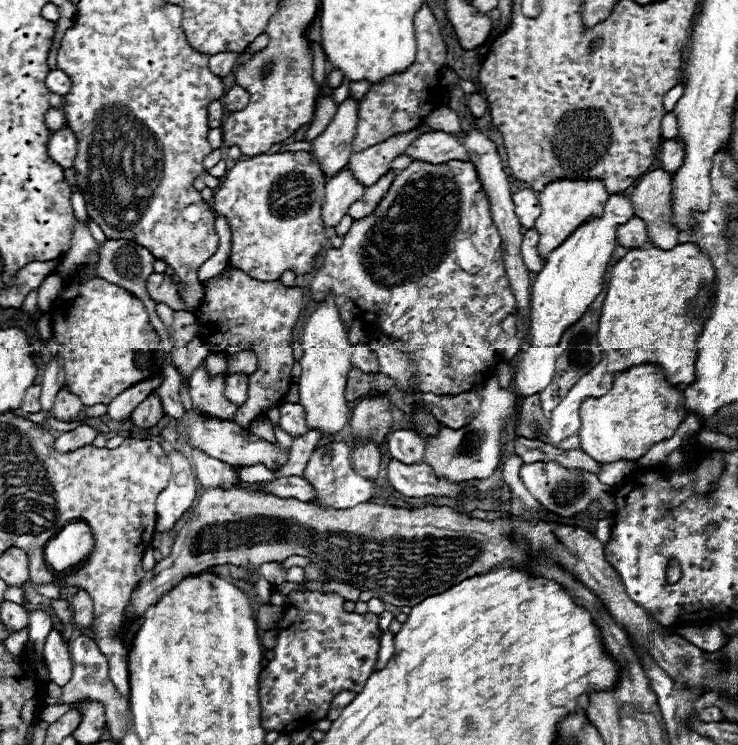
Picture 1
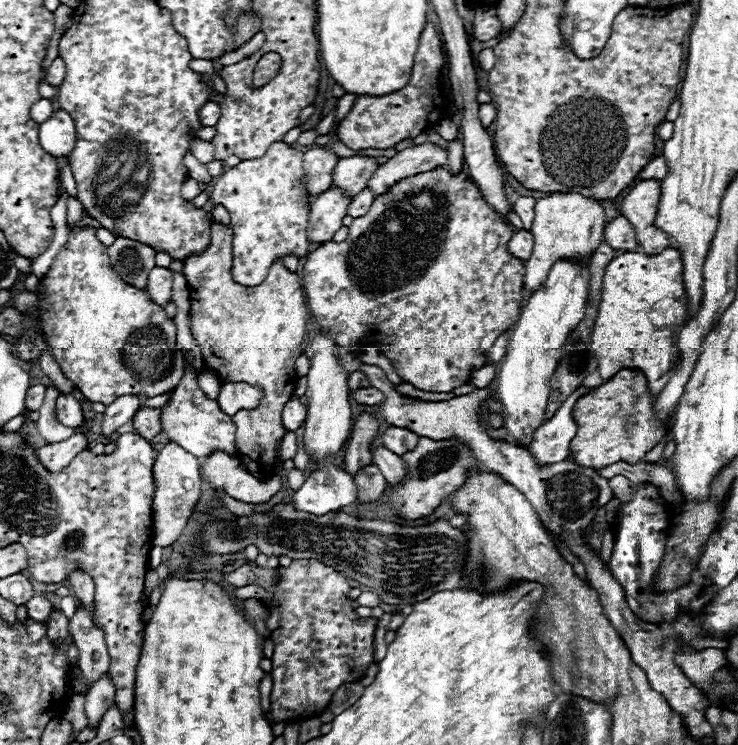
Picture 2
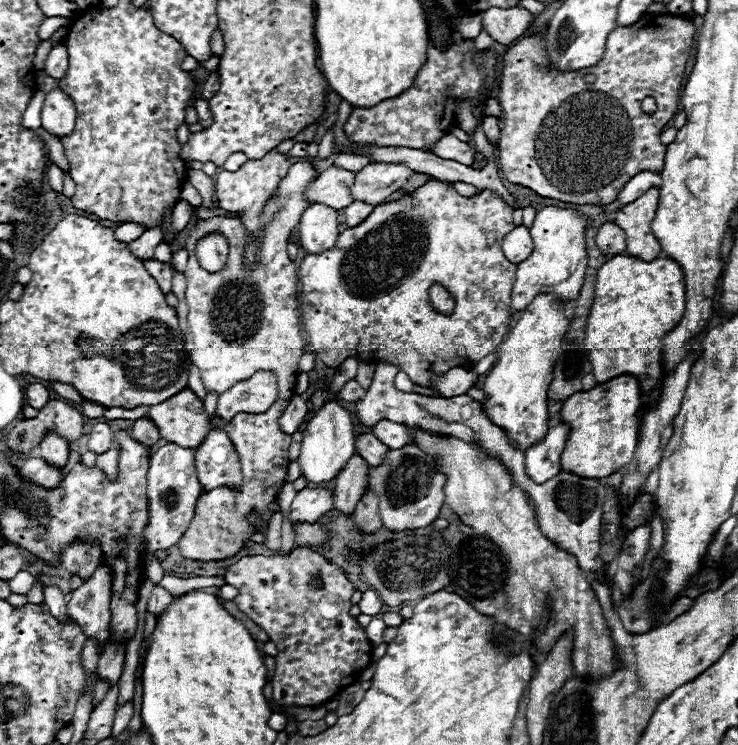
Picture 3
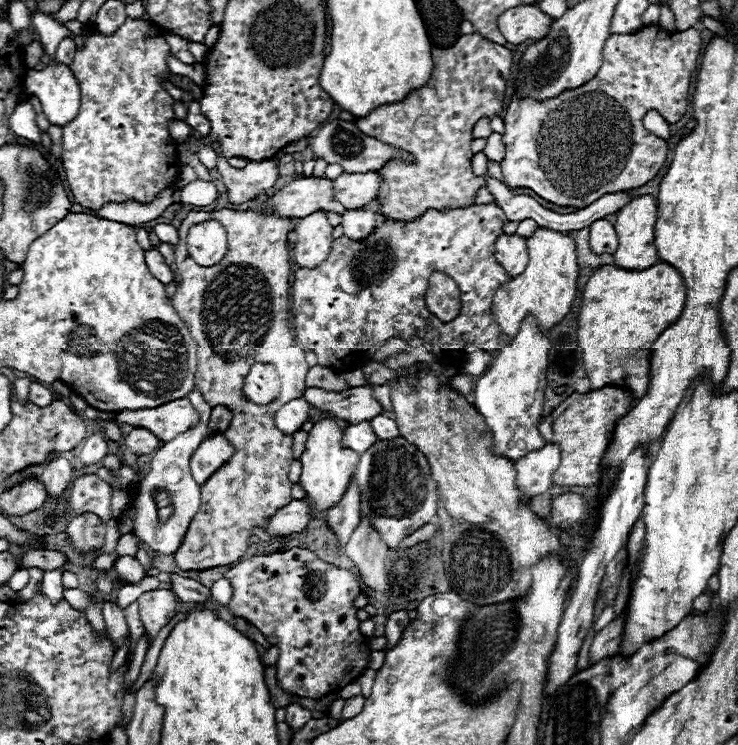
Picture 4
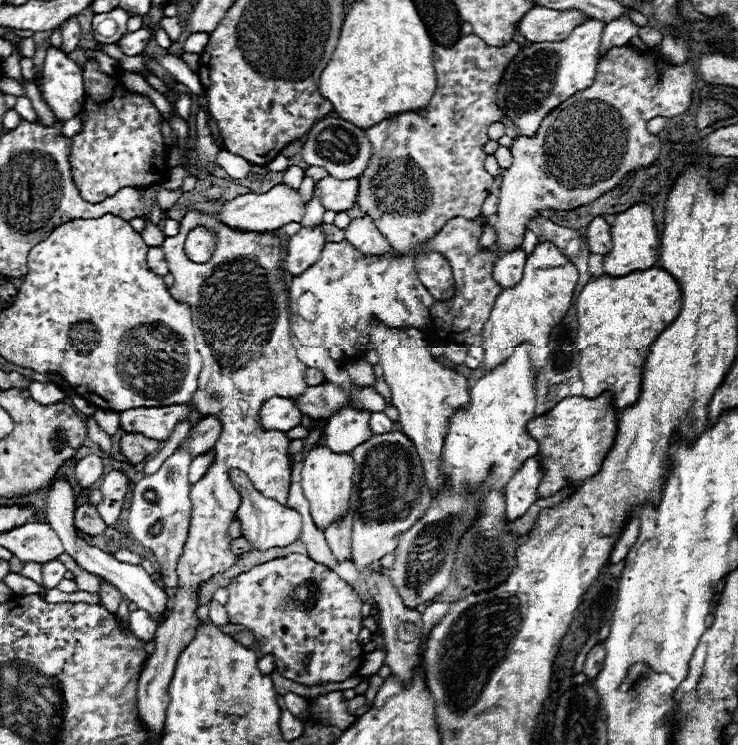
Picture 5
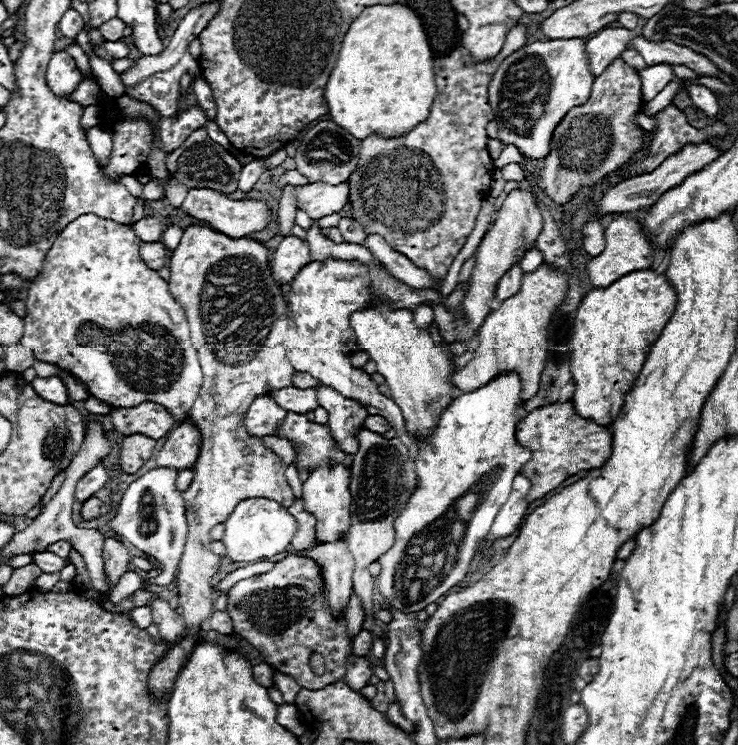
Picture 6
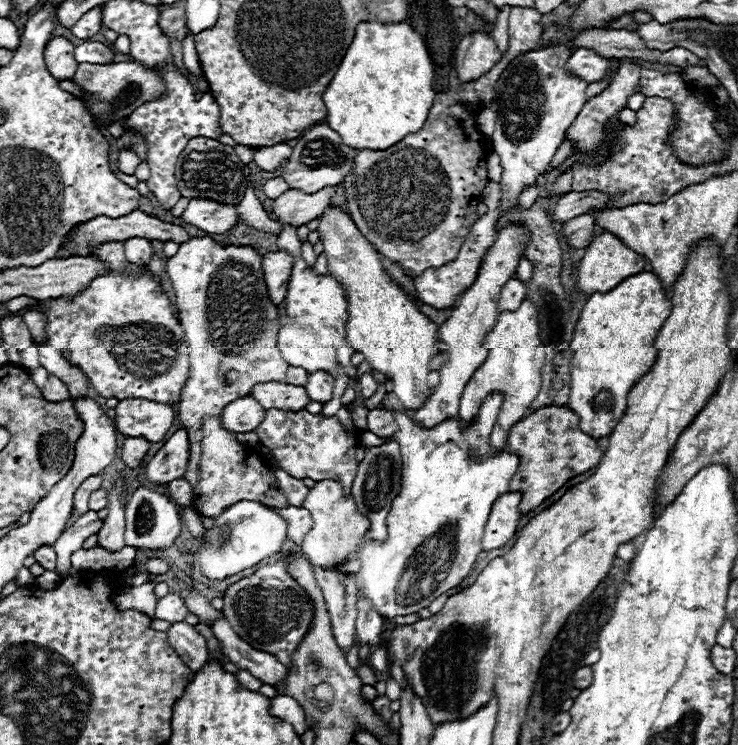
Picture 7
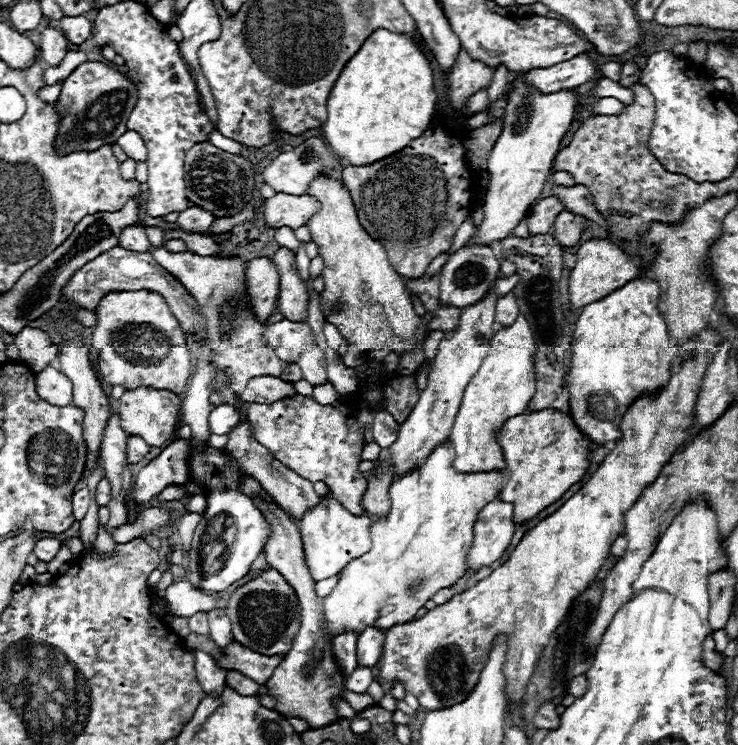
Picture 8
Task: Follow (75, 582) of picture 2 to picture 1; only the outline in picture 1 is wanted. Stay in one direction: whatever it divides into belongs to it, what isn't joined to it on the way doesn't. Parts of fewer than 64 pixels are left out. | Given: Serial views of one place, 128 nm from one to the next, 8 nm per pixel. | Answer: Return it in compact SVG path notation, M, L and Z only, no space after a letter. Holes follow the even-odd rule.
M78 590L72 598L72 624L78 630L86 630L92 626L94 622L94 614L92 614L92 600L84 590Z

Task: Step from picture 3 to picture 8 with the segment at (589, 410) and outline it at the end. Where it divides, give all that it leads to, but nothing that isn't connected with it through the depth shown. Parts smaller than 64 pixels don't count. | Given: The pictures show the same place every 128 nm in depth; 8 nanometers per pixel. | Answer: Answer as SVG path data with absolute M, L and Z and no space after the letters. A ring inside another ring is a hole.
M552 408L510 418L500 428L498 442L506 458L506 470L510 472L510 480L498 498L514 504L512 520L516 524L528 522L556 502L572 484L582 480L592 462L590 440L568 414L558 414L558 410Z

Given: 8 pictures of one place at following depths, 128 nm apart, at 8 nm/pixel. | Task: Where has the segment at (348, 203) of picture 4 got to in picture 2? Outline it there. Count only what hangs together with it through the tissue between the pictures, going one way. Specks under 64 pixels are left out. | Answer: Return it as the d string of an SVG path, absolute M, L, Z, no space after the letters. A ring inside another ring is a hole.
M424 142L420 146L406 148L406 150L398 152L396 156L392 156L386 164L382 164L372 174L372 178L368 180L368 188L376 196L380 196L398 180L412 176L412 174L428 172L436 166L444 166L446 160L448 160L448 152L432 142Z

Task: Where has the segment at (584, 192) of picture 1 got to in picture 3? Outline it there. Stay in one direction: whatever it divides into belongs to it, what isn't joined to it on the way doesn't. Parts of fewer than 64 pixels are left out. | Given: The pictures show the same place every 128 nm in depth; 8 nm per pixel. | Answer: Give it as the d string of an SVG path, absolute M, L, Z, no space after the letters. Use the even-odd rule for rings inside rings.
M544 206L536 212L536 220L530 226L534 250L524 262L518 264L512 288L512 314L524 310L540 292L554 292L562 300L576 300L588 268L586 220L588 216L574 208Z

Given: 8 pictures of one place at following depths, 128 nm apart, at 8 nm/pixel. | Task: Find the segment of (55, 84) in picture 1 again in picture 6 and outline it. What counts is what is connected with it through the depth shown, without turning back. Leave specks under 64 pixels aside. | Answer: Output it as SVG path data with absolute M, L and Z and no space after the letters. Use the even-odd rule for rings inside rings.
M70 8L70 10L66 10L64 16L60 18L58 28L60 28L62 36L66 36L66 38L76 38L78 32L82 30L82 18L78 18L76 10Z

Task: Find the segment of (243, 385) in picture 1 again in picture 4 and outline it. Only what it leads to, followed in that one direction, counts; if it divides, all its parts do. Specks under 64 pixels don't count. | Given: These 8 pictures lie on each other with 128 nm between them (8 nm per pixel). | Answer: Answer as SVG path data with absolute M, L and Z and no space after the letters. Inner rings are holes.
M256 362L250 370L250 374L246 376L242 390L244 390L246 398L250 398L250 402L270 404L278 396L278 390L280 390L276 368L270 364ZM216 406L212 408L212 414L210 414L210 424L208 424L208 432L212 430L220 430L224 432L228 428L232 420L232 412L226 408L226 406Z

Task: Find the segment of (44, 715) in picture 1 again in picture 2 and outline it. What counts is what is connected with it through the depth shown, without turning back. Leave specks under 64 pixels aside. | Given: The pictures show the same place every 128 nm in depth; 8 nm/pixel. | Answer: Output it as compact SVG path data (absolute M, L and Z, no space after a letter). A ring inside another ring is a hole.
M106 674L92 686L92 692L86 696L84 712L88 718L88 726L98 728L102 716L110 710L112 704L114 704L114 684L110 680L110 674Z

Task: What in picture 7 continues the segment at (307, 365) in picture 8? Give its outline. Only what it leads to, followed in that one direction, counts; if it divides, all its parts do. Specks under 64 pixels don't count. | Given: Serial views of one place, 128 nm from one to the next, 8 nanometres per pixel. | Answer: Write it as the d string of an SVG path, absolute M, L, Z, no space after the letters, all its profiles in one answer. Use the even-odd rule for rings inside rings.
M314 372L308 376L308 384L304 386L312 400L316 402L330 402L334 396L334 380L326 372Z

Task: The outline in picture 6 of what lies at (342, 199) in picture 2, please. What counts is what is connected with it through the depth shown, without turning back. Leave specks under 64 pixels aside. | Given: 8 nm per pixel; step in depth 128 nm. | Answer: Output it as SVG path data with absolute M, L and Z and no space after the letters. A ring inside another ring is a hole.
M286 236L270 258L272 276L280 286L288 284L310 260L310 244L298 236Z

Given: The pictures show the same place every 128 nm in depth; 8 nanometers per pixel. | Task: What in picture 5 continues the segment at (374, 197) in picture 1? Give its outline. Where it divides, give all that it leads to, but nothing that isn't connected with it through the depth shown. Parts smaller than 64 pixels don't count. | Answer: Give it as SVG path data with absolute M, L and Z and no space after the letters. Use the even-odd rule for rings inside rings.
M370 216L354 218L348 224L348 228L344 230L344 234L346 234L346 240L356 250L360 250L362 254L384 254L384 252L392 252L392 246L378 232L378 228L374 226L374 220Z

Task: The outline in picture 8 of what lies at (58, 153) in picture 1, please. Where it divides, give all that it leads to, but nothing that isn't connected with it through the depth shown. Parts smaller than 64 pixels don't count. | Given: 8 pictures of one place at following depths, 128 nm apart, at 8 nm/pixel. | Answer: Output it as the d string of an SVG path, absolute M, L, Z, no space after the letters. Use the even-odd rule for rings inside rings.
M46 28L40 36L40 58L48 64L48 66L58 66L58 62L62 62L62 58L66 56L66 52L70 50L70 42L66 40L66 36L54 28Z

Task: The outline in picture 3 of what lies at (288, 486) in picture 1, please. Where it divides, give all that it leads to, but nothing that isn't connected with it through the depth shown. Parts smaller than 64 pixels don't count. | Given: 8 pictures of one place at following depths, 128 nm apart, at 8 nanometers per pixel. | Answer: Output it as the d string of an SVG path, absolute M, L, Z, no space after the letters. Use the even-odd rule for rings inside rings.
M212 430L206 436L196 450L194 466L204 490L218 486L230 486L230 490L242 488L238 452L224 430Z

